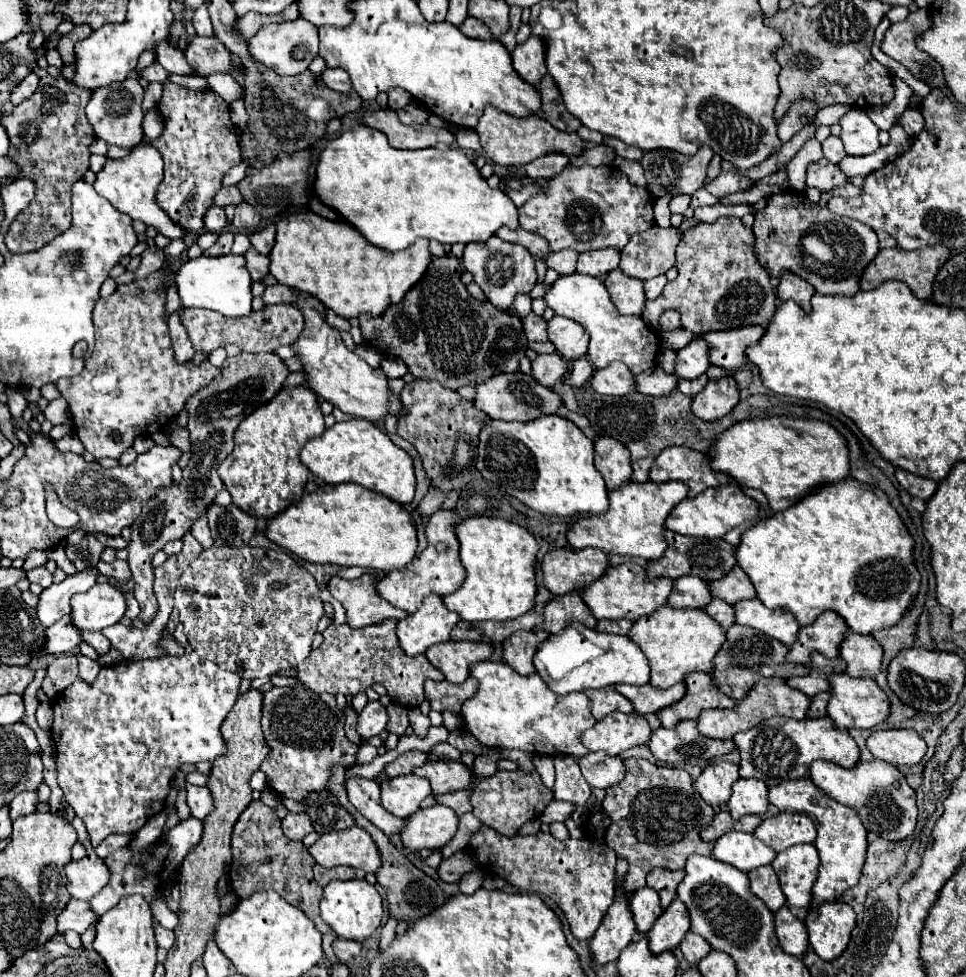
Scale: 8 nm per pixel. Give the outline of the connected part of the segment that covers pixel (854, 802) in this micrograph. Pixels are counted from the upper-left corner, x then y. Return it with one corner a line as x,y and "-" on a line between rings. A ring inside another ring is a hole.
818,759
810,765
810,779
832,799
856,809
866,829
878,833
888,841
902,841
916,827
916,815
918,815
916,793
906,783
906,777
898,771
898,767
886,761
878,761
878,759
860,761
856,767
844,769
838,767
836,763
826,763

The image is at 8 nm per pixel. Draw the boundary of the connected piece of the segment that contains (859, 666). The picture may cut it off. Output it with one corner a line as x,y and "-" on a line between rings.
848,631
840,645
840,657
848,663
850,677
876,677
880,673
884,651
872,635

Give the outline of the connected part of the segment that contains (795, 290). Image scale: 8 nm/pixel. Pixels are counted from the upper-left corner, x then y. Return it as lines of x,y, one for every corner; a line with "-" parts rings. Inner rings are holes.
784,271
782,273
782,279
780,279
780,285
778,285
778,297
782,301
796,301
804,311
812,311
812,305
810,305
810,299
814,295
814,285
810,285
808,281
800,279
798,275
790,273
790,271

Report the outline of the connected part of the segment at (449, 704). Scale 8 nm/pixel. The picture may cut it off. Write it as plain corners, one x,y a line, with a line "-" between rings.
468,677
462,685
454,685
450,681
426,681
424,691
434,711
452,711
458,715
464,701
474,697
478,691
478,681
474,677

